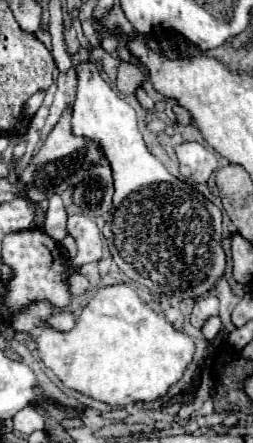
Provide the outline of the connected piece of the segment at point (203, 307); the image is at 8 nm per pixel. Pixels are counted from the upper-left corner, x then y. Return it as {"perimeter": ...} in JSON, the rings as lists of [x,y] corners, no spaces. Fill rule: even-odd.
{"perimeter":[[[208,294],[206,298],[200,296],[194,302],[194,308],[192,308],[192,314],[190,314],[190,322],[192,322],[192,326],[202,328],[204,320],[210,318],[210,316],[214,316],[216,312],[218,312],[218,298],[212,296],[212,294]]]}

